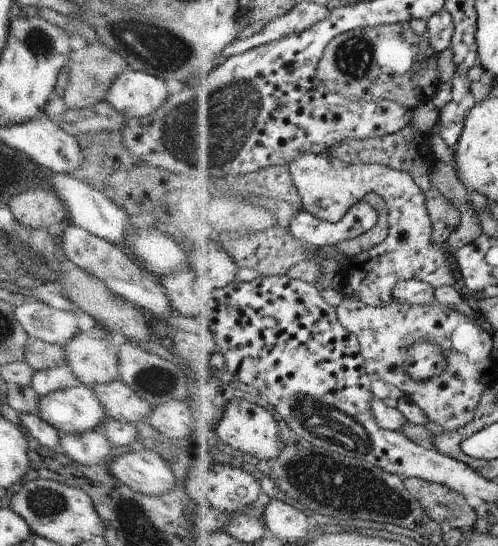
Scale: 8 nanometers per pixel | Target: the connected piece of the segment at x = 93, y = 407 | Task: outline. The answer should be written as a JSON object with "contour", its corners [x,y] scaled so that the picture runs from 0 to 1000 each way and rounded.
{"contour":[[[169,703],[80,727],[74,758],[127,795],[193,786],[213,766],[189,714]]]}

